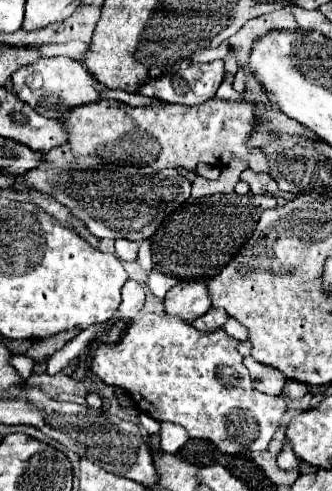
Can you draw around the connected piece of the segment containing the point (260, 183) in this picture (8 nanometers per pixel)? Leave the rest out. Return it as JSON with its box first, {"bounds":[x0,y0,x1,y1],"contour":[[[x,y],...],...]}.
{"bounds":[241,169,293,201],"contour":[[[245,169],[241,173],[241,181],[245,181],[249,187],[251,187],[251,193],[253,195],[275,195],[275,197],[283,197],[287,201],[293,199],[291,193],[285,193],[285,191],[279,191],[277,183],[267,175],[267,173],[257,173],[253,169]]]}

